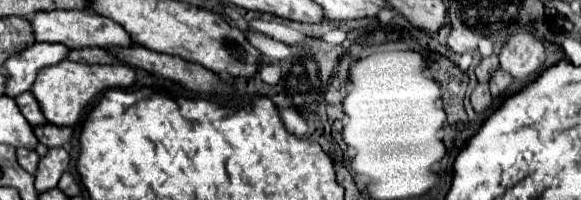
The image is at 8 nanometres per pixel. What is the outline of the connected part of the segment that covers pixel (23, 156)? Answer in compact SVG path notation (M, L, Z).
M17 148L17 162L21 168L25 168L27 172L35 172L37 170L37 162L39 162L39 154L27 148Z

